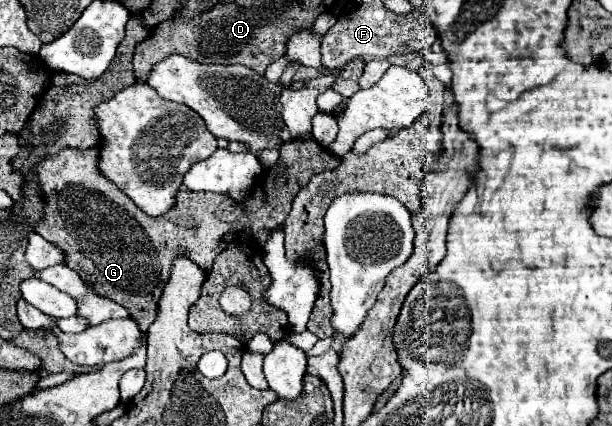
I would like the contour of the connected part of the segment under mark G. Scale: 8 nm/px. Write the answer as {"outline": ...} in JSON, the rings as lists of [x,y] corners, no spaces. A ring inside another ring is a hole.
{"outline":[[[289,140],[283,142],[281,146],[281,160],[287,164],[285,174],[277,174],[277,178],[271,174],[271,170],[261,174],[261,180],[255,184],[255,190],[251,192],[251,198],[247,200],[247,206],[235,204],[229,196],[221,194],[211,194],[211,192],[179,192],[177,194],[177,204],[171,208],[165,216],[159,218],[149,218],[145,216],[131,200],[127,194],[123,194],[115,184],[99,176],[99,148],[93,146],[87,152],[75,150],[75,148],[65,148],[59,152],[59,156],[45,158],[37,164],[35,174],[41,180],[43,192],[45,192],[45,218],[37,228],[37,234],[41,234],[47,242],[55,244],[63,254],[65,254],[65,264],[73,268],[75,272],[81,274],[85,286],[89,286],[95,294],[103,298],[111,298],[127,312],[131,318],[139,324],[141,332],[147,332],[147,328],[155,322],[157,316],[157,304],[163,294],[163,288],[169,280],[171,264],[179,256],[191,258],[191,262],[199,264],[199,268],[207,274],[211,270],[211,264],[215,256],[227,248],[229,242],[233,240],[247,240],[253,238],[259,230],[265,228],[279,228],[289,210],[291,210],[291,200],[293,196],[311,180],[313,174],[319,174],[323,170],[331,170],[339,166],[339,158],[331,156],[331,152],[323,150],[315,140]]]}

